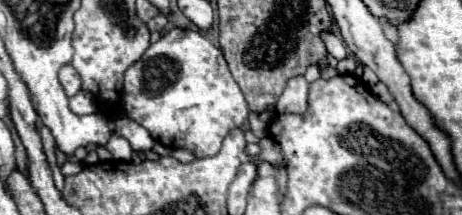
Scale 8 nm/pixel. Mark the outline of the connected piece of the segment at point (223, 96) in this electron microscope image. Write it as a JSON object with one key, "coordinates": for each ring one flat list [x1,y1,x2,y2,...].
{"coordinates":[[172,29,160,41,152,43,140,61,128,67,122,87,122,113,148,129,154,141,172,147,188,149,194,157,212,157,220,151,222,139,230,129,242,127,248,119,248,105,234,77,230,75,228,63,218,47,214,47,202,33,192,29]]}

